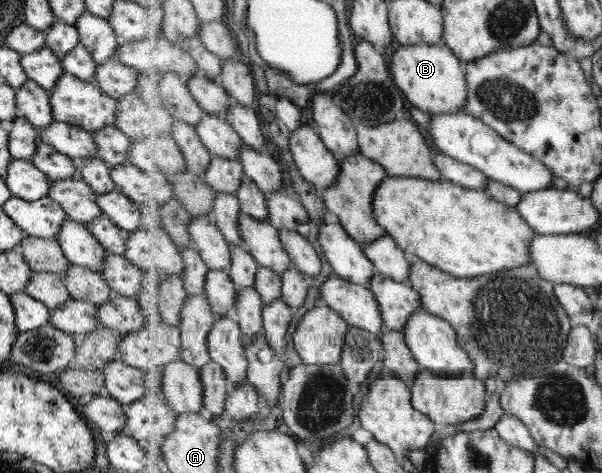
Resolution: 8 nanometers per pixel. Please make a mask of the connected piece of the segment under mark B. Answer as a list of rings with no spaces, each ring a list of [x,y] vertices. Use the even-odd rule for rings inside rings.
[[[446,43],[397,44],[391,58],[391,75],[411,105],[433,115],[456,113],[465,110],[468,84],[465,62]]]

